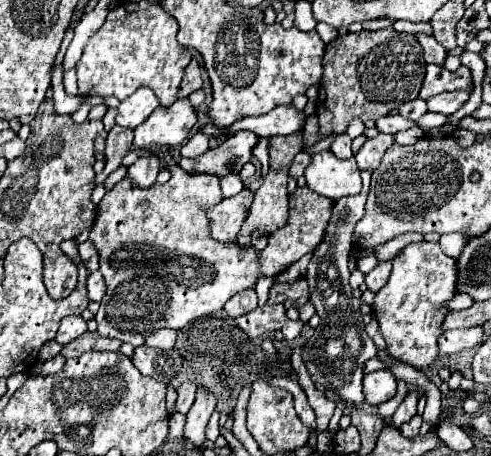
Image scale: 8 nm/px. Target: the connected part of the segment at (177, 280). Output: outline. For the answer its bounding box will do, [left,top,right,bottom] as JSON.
[90,144,332,347]

